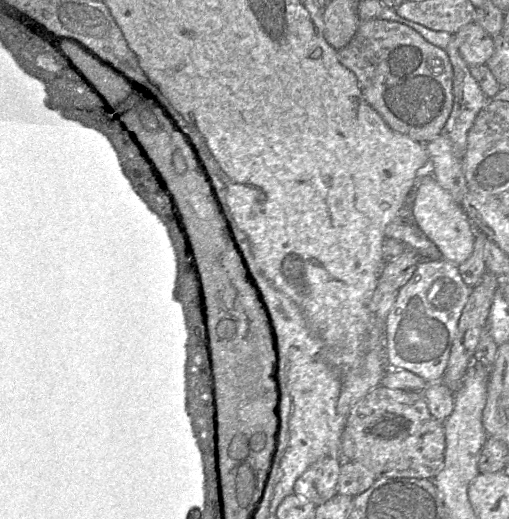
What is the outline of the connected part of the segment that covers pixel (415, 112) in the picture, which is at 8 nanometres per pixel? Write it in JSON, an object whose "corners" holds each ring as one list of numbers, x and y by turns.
{"corners":[[370,19,359,21,354,37,337,55,340,63,355,74,366,101,391,129,421,143,442,134,453,107,453,67,445,49,429,43,407,25]]}

